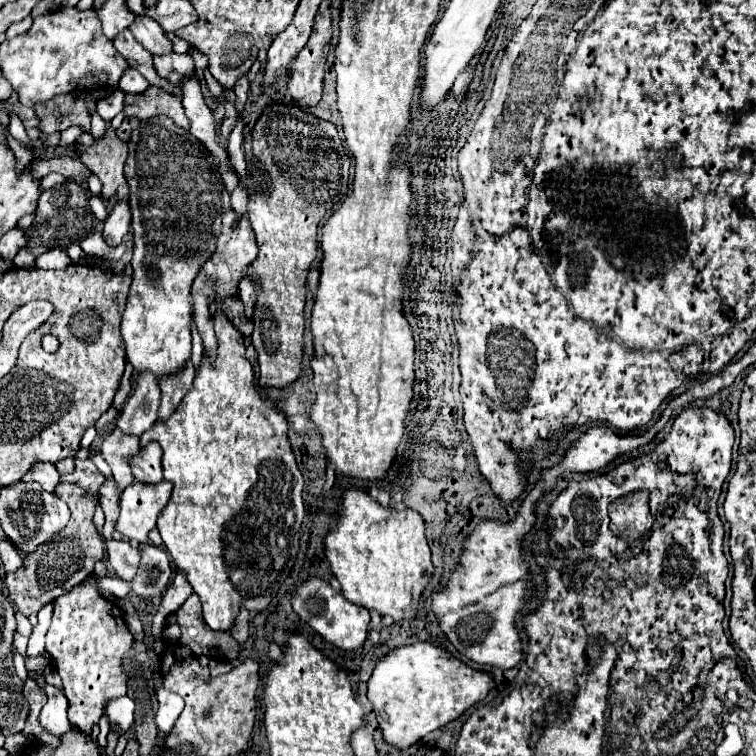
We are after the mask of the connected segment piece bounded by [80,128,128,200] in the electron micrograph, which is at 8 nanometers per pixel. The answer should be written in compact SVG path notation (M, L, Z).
M114 128L106 130L106 136L102 140L96 140L92 146L84 148L80 160L92 174L96 174L102 182L102 192L100 198L108 200L116 194L116 188L120 184L126 184L124 178L124 162L126 162L128 150L126 142L122 142L116 134Z

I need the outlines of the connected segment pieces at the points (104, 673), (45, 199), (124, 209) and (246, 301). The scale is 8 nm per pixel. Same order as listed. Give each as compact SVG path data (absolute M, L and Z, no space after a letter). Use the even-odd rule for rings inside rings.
M90 574L74 590L54 600L52 624L46 634L46 650L64 682L64 694L70 702L68 720L84 734L90 734L98 724L102 698L126 694L126 674L122 674L120 662L134 642L134 636L126 628L124 612L112 600L100 596L96 580Z
M68 178L62 184L56 184L50 190L42 192L42 198L38 200L38 208L36 208L36 216L32 226L26 230L26 240L28 240L28 248L20 250L20 254L14 258L14 264L20 268L30 268L36 260L36 256L52 250L52 248L66 248L70 242L80 242L82 238L86 238L92 230L92 212L88 206L88 198L86 198L86 190L80 182Z
M118 202L112 210L112 214L104 222L104 240L108 246L118 246L122 238L130 230L130 206L128 202Z
M242 278L242 280L240 280L240 286L238 286L238 290L240 290L240 300L242 300L242 304L244 304L244 318L246 318L246 320L252 318L254 294L258 292L256 286L258 286L258 284L254 284L254 282L248 280L248 278Z

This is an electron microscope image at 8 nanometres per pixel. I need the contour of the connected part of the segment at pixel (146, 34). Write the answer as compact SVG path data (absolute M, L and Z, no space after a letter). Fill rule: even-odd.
M138 16L130 26L134 38L152 54L168 54L172 52L172 42L166 38L164 30L148 16Z

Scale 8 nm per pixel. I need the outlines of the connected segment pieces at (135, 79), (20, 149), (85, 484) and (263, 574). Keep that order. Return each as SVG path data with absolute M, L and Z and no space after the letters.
M128 68L118 82L118 90L122 90L124 94L138 94L146 90L146 86L148 86L146 78L142 78L142 74L138 74L134 68Z
M9 132L7 134L7 138L6 139L8 141L7 144L9 145L9 147L11 148L11 150L15 154L15 157L16 157L17 162L18 162L17 167L16 167L17 174L21 173L33 158L34 159L40 158L40 155L38 155L35 152L34 152L34 155L33 155L33 151L32 150L25 148L19 142L17 142L9 134Z
M74 458L74 472L72 474L62 474L60 478L62 478L62 482L72 480L74 484L82 486L84 490L92 490L94 494L98 494L102 482L104 482L104 476L100 474L100 470L94 466L94 462L90 458L88 460Z
M218 310L214 314L214 330L216 330L216 338L218 338L218 350L216 350L214 366L212 366L212 360L204 354L200 366L198 366L192 390L186 394L186 398L182 398L182 402L176 408L176 412L166 422L164 420L156 420L154 426L140 436L140 442L148 444L148 442L156 440L162 446L162 450L164 450L164 480L174 484L170 502L166 504L162 514L158 516L158 530L160 530L160 536L164 540L164 546L170 552L170 556L174 558L176 566L186 570L190 586L200 596L202 610L204 610L204 620L208 622L208 626L212 630L230 630L232 624L234 624L234 618L240 612L240 606L246 606L250 612L264 610L270 604L274 592L284 584L284 580L292 572L292 566L294 566L298 550L300 550L300 526L302 526L306 510L304 510L304 504L302 504L304 478L302 478L302 474L300 474L300 470L296 466L296 460L294 460L294 454L292 454L292 448L290 448L290 442L288 442L288 436L286 436L288 422L286 422L284 414L272 402L262 398L260 392L256 390L252 364L244 356L244 352L246 352L244 338L240 336L240 332L234 328L234 324L226 318L226 314L222 310Z

